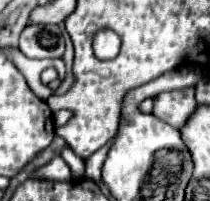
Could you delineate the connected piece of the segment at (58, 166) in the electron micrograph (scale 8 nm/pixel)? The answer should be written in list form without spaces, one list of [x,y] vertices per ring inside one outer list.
[[[52,159],[46,167],[44,167],[46,173],[32,173],[32,179],[44,179],[44,181],[60,181],[60,183],[66,183],[66,181],[74,181],[74,175],[72,175],[72,169],[62,161],[62,159]]]

